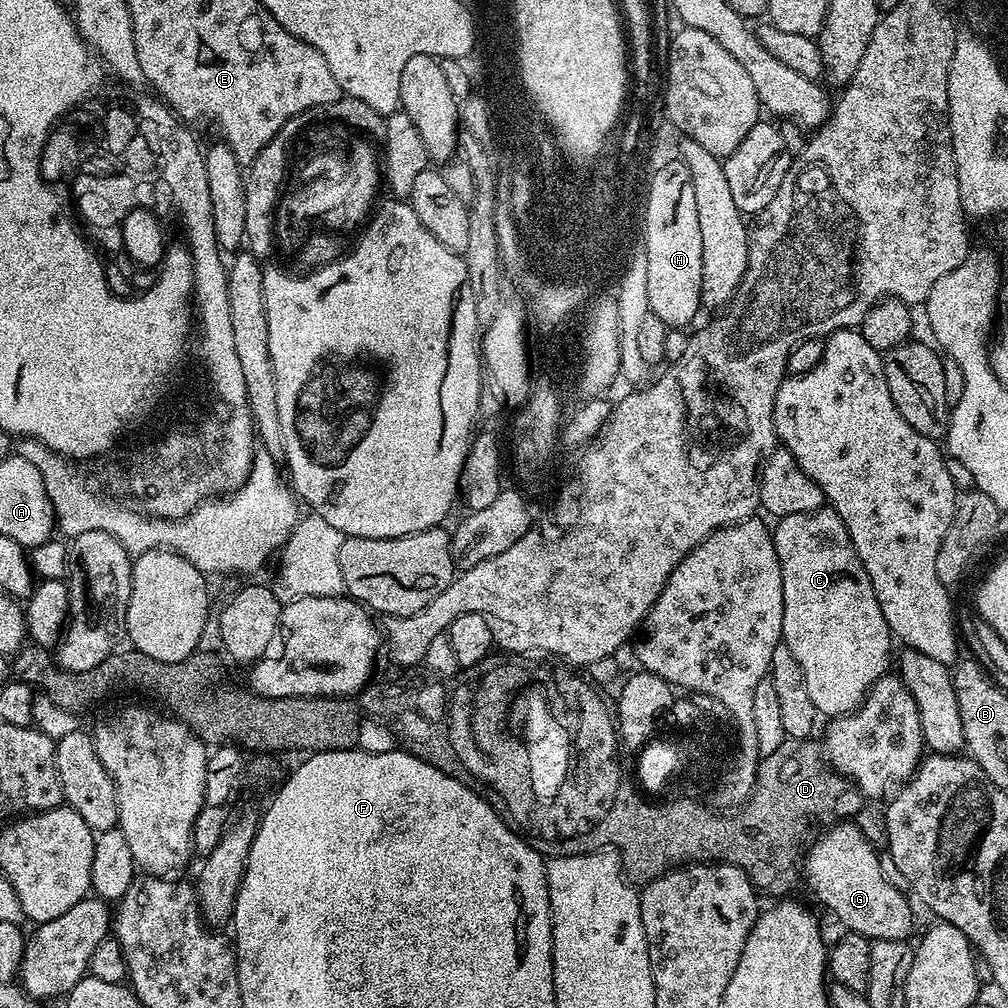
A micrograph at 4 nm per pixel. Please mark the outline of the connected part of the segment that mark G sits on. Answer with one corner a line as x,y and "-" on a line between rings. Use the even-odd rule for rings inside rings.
836,822
825,828
817,840
815,837
807,845
802,857
802,876
813,894
844,923
847,931
867,936
869,941
908,940
912,932
909,897
886,882
880,852
872,849
856,822

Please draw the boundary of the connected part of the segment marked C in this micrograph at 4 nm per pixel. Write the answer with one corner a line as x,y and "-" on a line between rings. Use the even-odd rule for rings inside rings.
831,506
820,508
817,512
803,512
802,514
790,514
779,517
772,528
772,541
774,550
778,554
778,562
782,566
782,598
784,609
782,610
782,642
798,658
798,666
802,666
802,678
806,678
806,690
810,693
810,702
814,702
817,713
821,717
835,718
844,716
847,712
853,712
864,701
864,696
889,671
888,663
893,663
892,644
894,637
888,629
886,618
882,618
882,606
878,606
878,598
874,594
874,586
870,582
870,574
866,574
866,566
862,566
862,558
858,558
858,550
854,550
854,542
841,518

